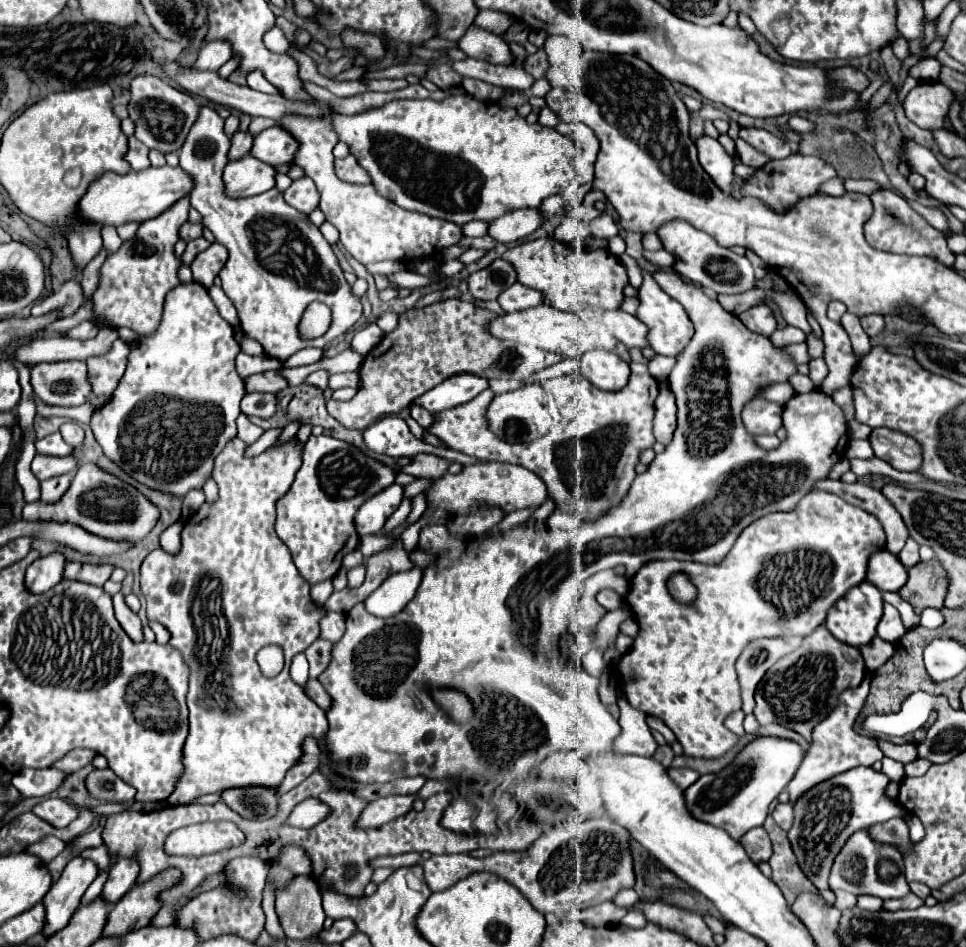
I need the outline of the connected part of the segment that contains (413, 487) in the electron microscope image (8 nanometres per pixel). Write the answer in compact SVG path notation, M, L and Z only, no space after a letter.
M418 478L414 482L404 487L403 499L412 499L416 495L425 491L431 484L433 479Z

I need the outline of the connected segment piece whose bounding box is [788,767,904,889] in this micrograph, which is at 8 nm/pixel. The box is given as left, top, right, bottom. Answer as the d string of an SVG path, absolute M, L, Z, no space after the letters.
M856 767L816 785L798 799L794 805L794 825L788 831L788 839L802 871L816 889L828 889L828 875L834 857L854 831L868 829L874 823L884 823L904 813L902 807L892 807L892 801L884 795L886 785L888 777L884 773L874 771L872 767Z

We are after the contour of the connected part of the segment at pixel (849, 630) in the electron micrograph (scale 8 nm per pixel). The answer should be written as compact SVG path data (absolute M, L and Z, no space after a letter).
M870 581L852 587L844 599L838 599L826 617L828 631L854 647L868 645L876 635L876 625L882 617L882 593Z

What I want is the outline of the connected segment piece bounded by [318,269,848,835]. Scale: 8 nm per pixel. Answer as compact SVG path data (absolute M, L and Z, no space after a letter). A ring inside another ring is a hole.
M658 269L654 273L656 283L660 285L660 289L664 289L672 299L676 299L688 313L690 321L694 323L694 337L690 339L690 343L684 347L684 351L676 357L676 365L672 369L672 373L668 375L670 381L670 389L676 395L676 407L678 407L678 427L674 433L672 443L666 447L664 453L656 455L656 459L650 463L648 471L644 475L636 475L628 495L622 499L622 503L618 507L614 507L612 511L608 511L604 517L600 517L596 523L592 523L592 527L586 527L580 517L576 515L566 515L560 511L554 511L548 517L548 527L546 529L536 529L530 525L518 525L512 531L506 531L498 537L486 537L486 539L452 539L448 535L448 529L442 524L430 524L422 528L419 535L418 548L430 553L438 555L436 565L424 569L422 575L422 583L420 589L416 593L416 597L410 601L410 605L390 617L390 619L378 619L374 615L368 615L364 611L364 605L356 605L352 611L346 613L346 631L342 635L340 641L336 641L332 645L332 653L330 653L330 663L326 667L326 671L318 677L324 685L324 689L332 695L332 707L328 709L328 723L330 723L330 731L326 735L328 741L328 751L332 755L332 771L342 775L342 777L350 777L362 783L386 783L398 777L426 777L426 779L436 779L436 781L444 781L444 779L452 779L458 777L466 783L466 789L478 789L482 791L482 797L472 797L464 787L454 789L454 793L458 793L460 797L456 797L442 813L442 827L446 827L448 831L454 833L462 833L462 835L484 835L484 833L498 833L498 811L496 805L490 803L490 797L494 793L512 793L512 797L516 799L516 803L524 809L524 813L538 821L544 829L554 827L556 823L562 823L566 819L568 813L568 803L564 801L566 795L566 783L554 781L554 779L536 779L532 775L532 771L554 751L570 751L570 749L582 749L584 753L608 753L612 751L612 743L620 733L620 725L618 721L608 713L608 709L602 705L600 697L598 697L598 679L596 677L586 677L582 675L584 669L582 665L570 665L564 655L560 655L560 639L564 637L564 633L568 631L568 615L572 605L582 597L584 593L584 581L602 571L602 569L614 569L618 565L626 567L628 577L634 577L636 571L646 565L648 561L658 561L658 559L682 559L682 561L698 561L698 563L720 563L728 551L732 549L736 537L756 519L774 513L774 511L790 511L794 505L798 505L798 501L812 489L812 485L818 479L826 479L830 467L836 461L836 453L838 453L838 445L846 445L848 443L848 433L846 433L846 419L842 415L842 409L822 391L814 391L814 393L795 394L788 403L786 403L782 413L782 423L786 427L787 437L786 441L780 443L778 449L766 451L762 447L756 445L756 441L752 439L752 435L744 429L744 423L740 419L740 413L744 409L746 403L750 403L750 399L758 397L762 393L762 389L766 385L774 385L774 383L786 383L792 375L794 375L794 359L782 349L782 347L774 347L772 341L764 335L758 335L750 329L746 329L740 319L728 311L722 309L722 305L714 299L710 299L698 285L694 283L684 283L680 275L674 275L674 271L664 271ZM432 689L456 689L464 695L468 695L470 703L472 703L472 719L468 719L466 723L456 723L450 715L446 715L432 699Z

